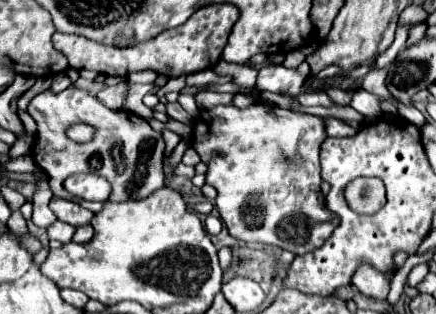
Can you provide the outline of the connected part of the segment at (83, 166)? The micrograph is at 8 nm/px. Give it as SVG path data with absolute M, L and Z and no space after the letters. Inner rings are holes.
M67 87L65 91L53 95L51 91L45 91L37 97L31 99L27 111L35 117L37 121L37 141L35 141L35 147L33 147L33 157L35 163L39 165L47 175L49 175L49 187L53 191L55 197L61 197L61 199L67 199L69 193L63 189L63 181L73 175L73 173L97 173L97 175L103 175L109 183L111 183L111 195L109 199L111 201L125 201L125 199L143 199L147 195L151 195L153 191L161 189L165 183L163 183L163 151L165 151L165 143L163 143L163 137L159 131L155 131L145 119L137 117L133 113L129 113L124 110L112 110L96 100L93 96L89 95L89 91L85 89L77 89L77 87ZM63 95L69 95L67 99L67 109L65 109L65 103L63 103ZM73 123L85 123L92 127L95 127L95 137L91 140L91 143L73 143L71 139L65 137L65 129Z

